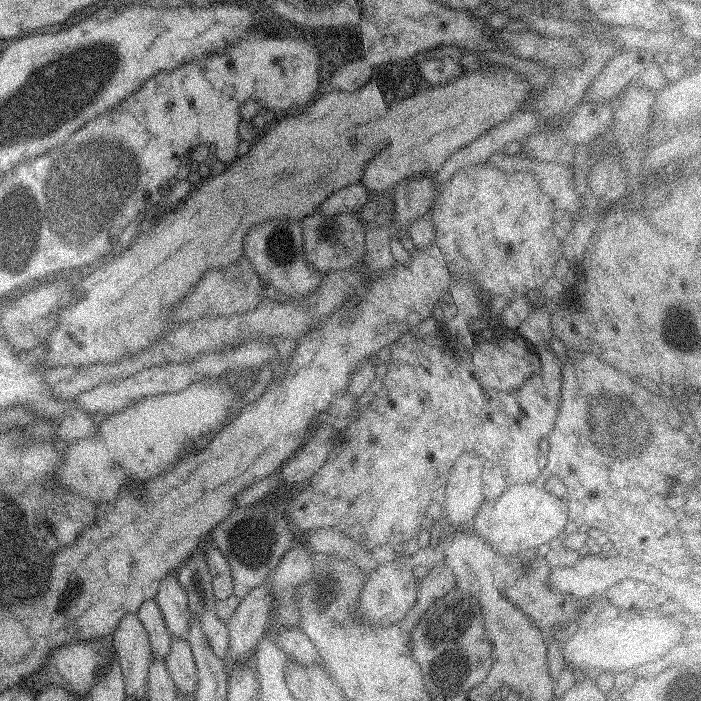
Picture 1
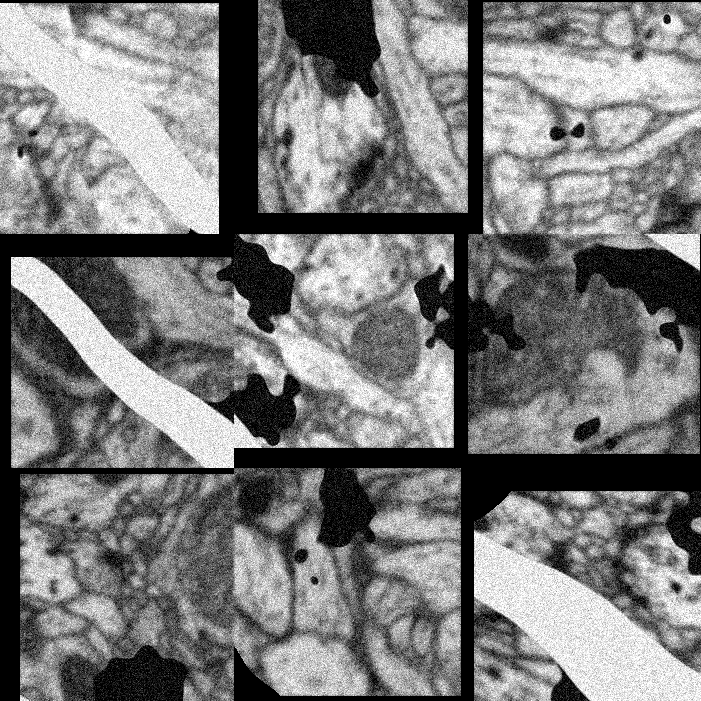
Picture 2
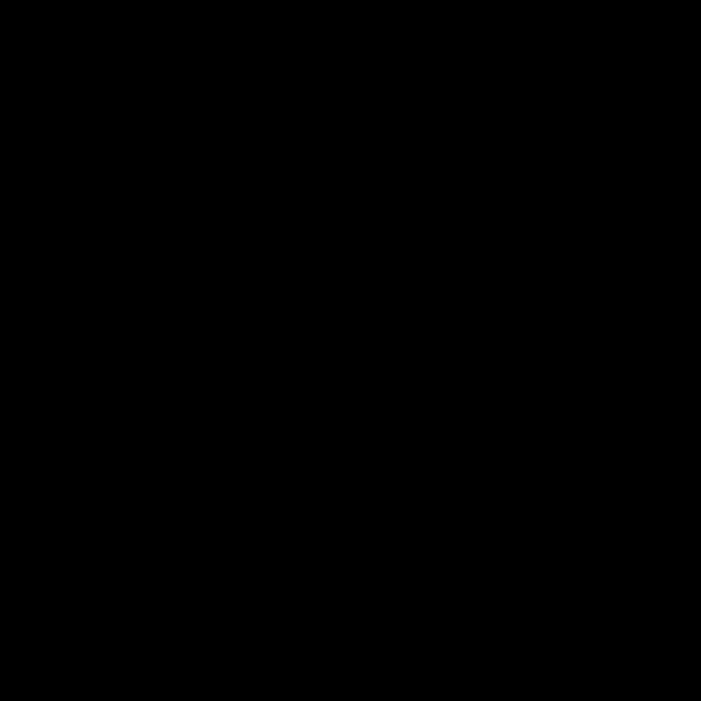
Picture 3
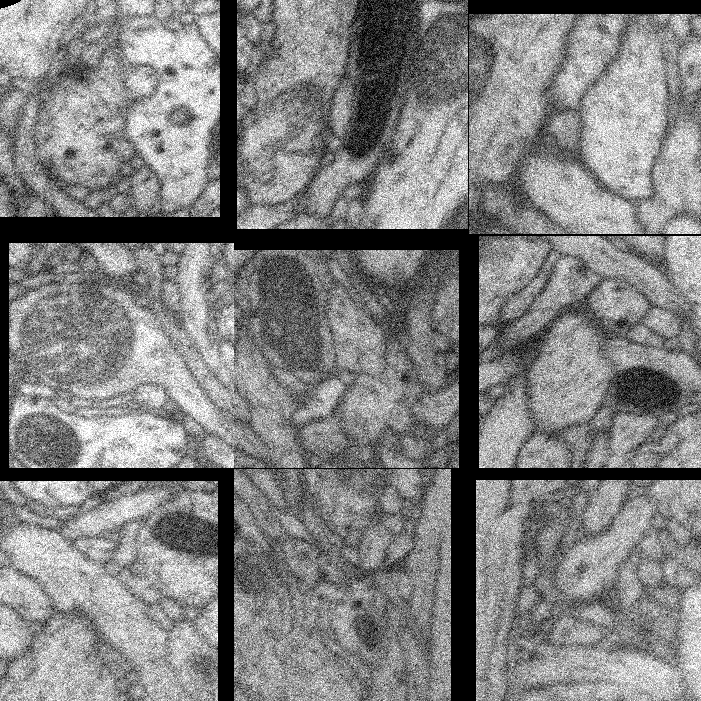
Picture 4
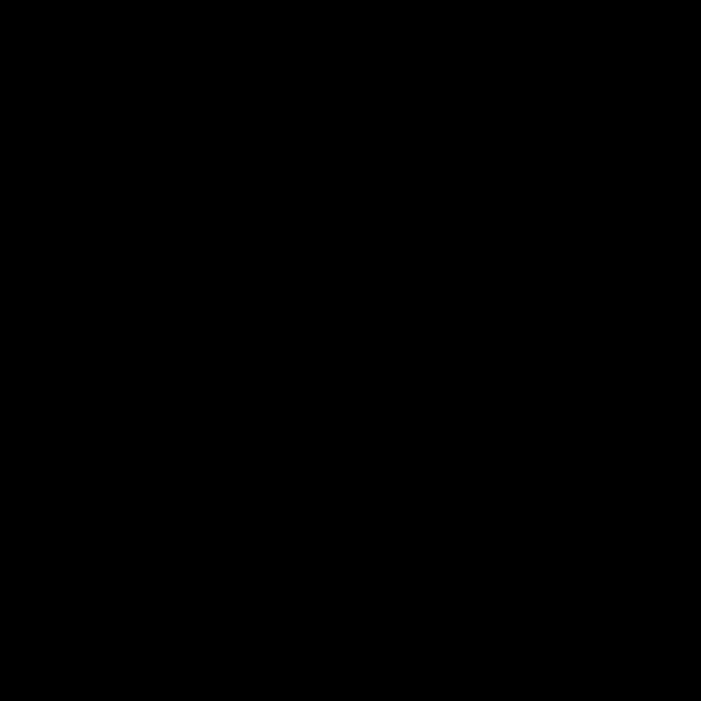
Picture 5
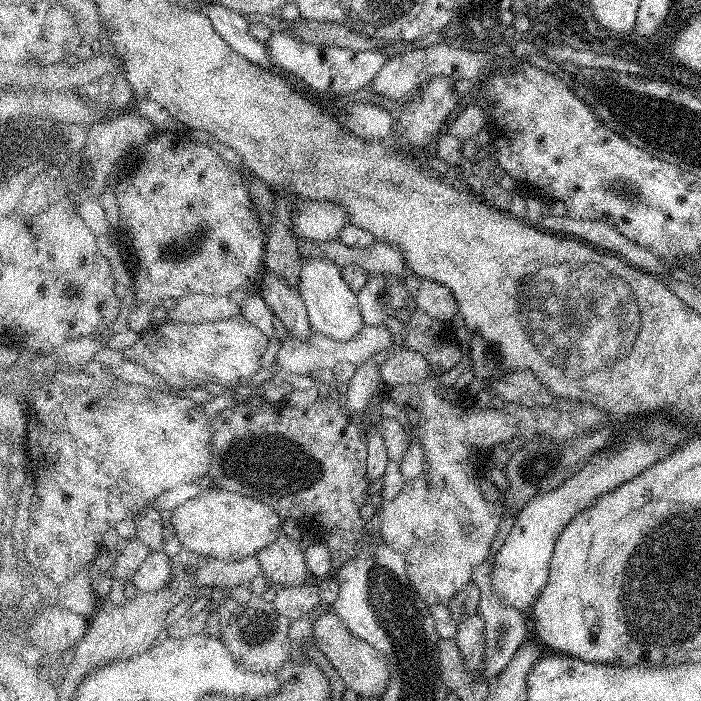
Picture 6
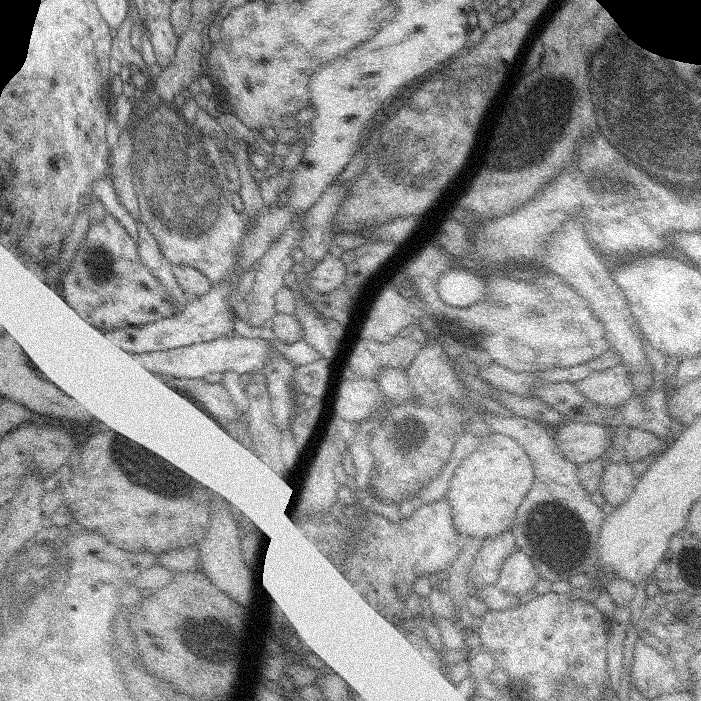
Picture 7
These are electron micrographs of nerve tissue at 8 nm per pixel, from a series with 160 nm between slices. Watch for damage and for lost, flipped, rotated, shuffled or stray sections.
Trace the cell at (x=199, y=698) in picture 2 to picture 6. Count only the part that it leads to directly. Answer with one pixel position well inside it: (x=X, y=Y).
(x=439, y=302)

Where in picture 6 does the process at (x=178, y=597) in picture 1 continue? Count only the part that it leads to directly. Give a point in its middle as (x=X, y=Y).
(x=509, y=694)

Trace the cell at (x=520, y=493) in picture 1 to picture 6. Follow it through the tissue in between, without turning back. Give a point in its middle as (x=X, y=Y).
(x=221, y=524)

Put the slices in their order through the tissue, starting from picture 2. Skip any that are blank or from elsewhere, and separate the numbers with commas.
2, 4, 7, 6, 1

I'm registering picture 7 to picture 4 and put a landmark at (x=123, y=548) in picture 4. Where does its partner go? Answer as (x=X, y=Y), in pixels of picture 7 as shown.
(x=70, y=444)

